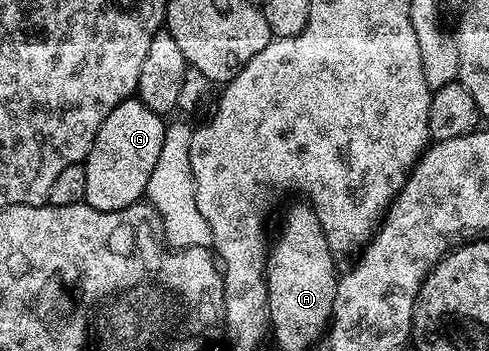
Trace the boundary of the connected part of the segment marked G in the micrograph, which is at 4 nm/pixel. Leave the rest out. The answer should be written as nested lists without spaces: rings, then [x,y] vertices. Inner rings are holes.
[[[130,96],[110,115],[106,115],[106,123],[98,127],[98,135],[88,152],[88,160],[83,162],[86,171],[86,195],[84,201],[98,211],[118,211],[137,204],[147,194],[150,174],[154,172],[154,163],[158,163],[158,154],[162,151],[166,121],[161,114],[155,113],[135,96]]]

